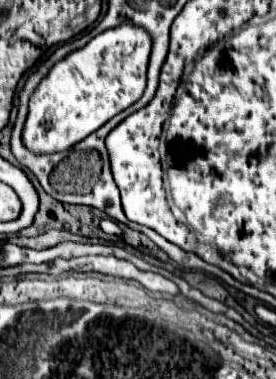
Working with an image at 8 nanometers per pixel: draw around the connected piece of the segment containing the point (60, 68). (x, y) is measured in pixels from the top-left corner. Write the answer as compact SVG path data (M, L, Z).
M118 25L60 59L30 97L22 131L24 147L36 155L66 151L136 103L146 89L150 47L152 39L144 27Z

